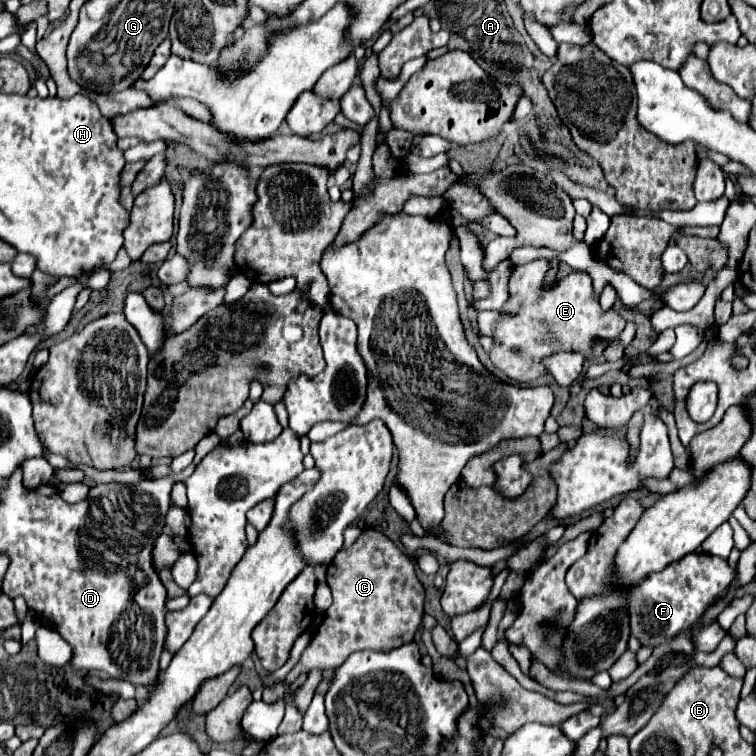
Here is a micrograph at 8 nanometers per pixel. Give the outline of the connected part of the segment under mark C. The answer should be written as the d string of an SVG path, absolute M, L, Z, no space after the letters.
M365 529L359 539L327 567L327 585L333 591L333 605L325 611L301 661L291 669L291 677L311 669L335 669L355 651L387 653L413 641L423 621L425 587L415 575L415 563L385 533Z

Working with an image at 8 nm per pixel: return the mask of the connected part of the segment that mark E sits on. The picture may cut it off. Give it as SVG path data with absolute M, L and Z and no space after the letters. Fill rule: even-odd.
M531 261L513 269L513 275L509 279L511 299L503 307L503 311L513 313L513 317L497 323L497 345L489 353L497 369L523 383L531 383L545 373L545 367L541 365L543 357L559 351L577 351L589 359L589 347L595 337L615 339L625 327L625 319L619 313L603 311L599 307L599 301L593 297L591 277L585 271L569 273L569 277L561 279L561 283L555 283L551 291L541 293L543 275L547 273L547 269L547 261ZM515 345L521 347L519 355L511 353L511 347Z

